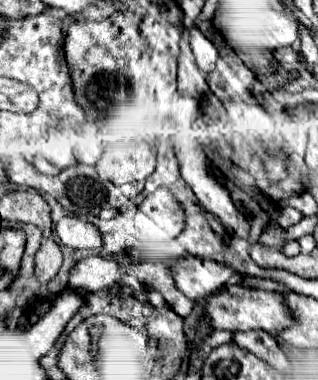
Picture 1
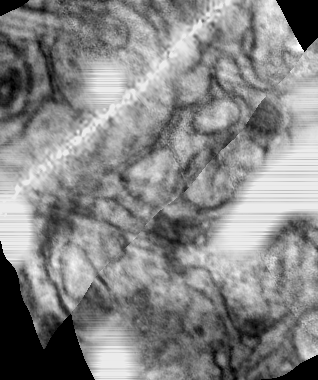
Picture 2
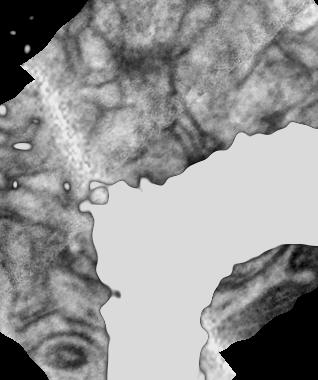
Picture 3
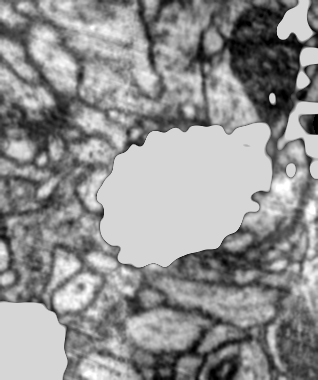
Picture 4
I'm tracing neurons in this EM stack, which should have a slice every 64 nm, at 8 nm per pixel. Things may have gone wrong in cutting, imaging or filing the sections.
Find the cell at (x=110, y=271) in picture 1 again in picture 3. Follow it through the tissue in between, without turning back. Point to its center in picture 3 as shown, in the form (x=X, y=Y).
(x=52, y=182)

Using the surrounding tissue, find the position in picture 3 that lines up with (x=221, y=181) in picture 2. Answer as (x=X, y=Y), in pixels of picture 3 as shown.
(x=156, y=146)

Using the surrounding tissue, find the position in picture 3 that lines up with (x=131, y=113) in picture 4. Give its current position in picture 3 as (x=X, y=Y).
(x=190, y=111)

